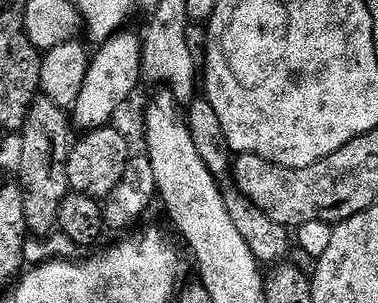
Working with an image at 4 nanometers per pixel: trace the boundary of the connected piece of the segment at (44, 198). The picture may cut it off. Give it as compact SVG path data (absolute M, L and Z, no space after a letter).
M39 96L34 99L24 128L19 132L21 146L17 182L23 192L23 214L34 237L42 238L56 229L58 210L71 190L66 172L71 146L69 130L71 122L66 111L49 98Z

